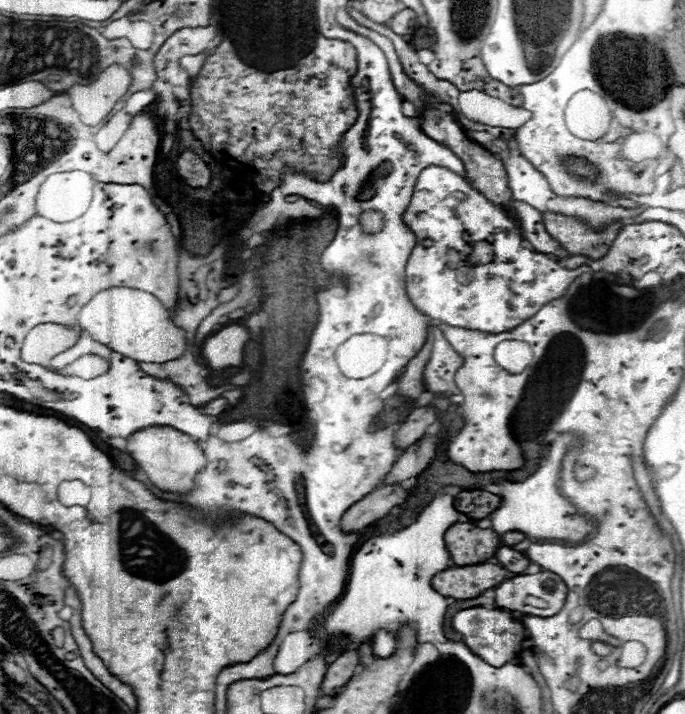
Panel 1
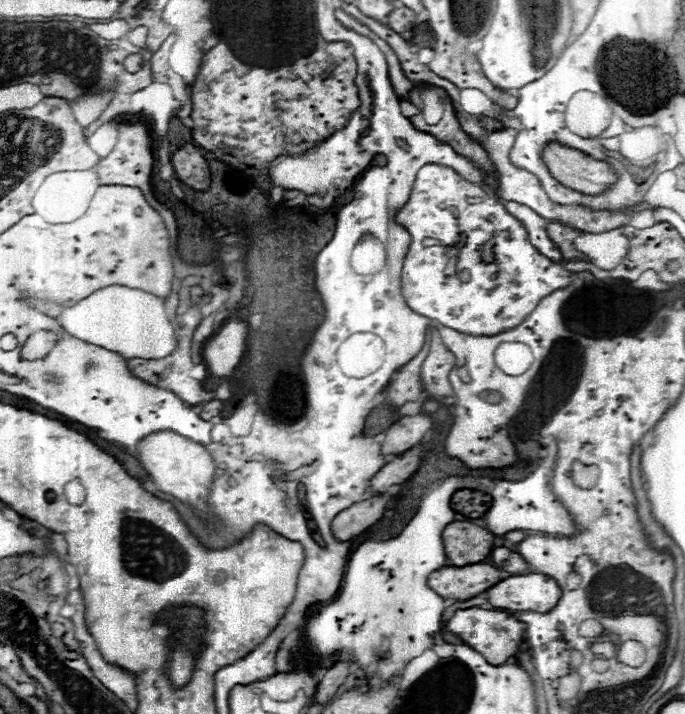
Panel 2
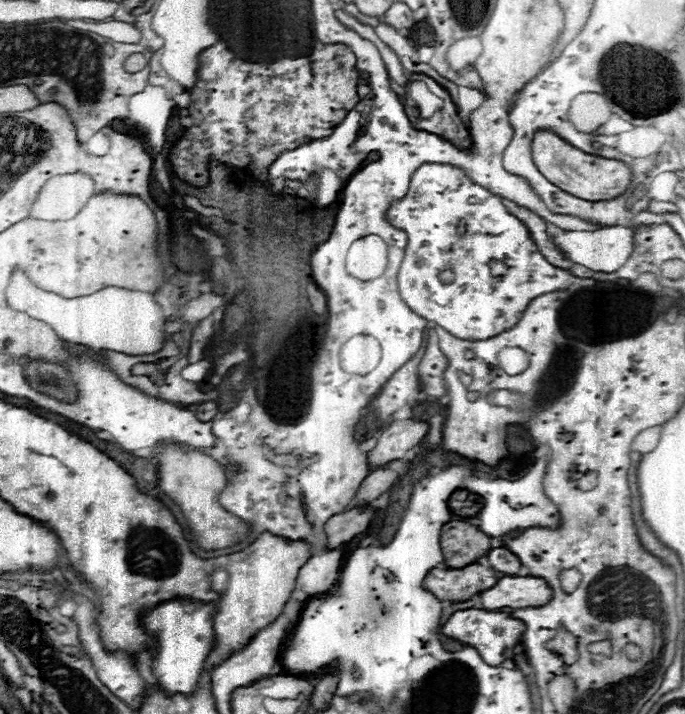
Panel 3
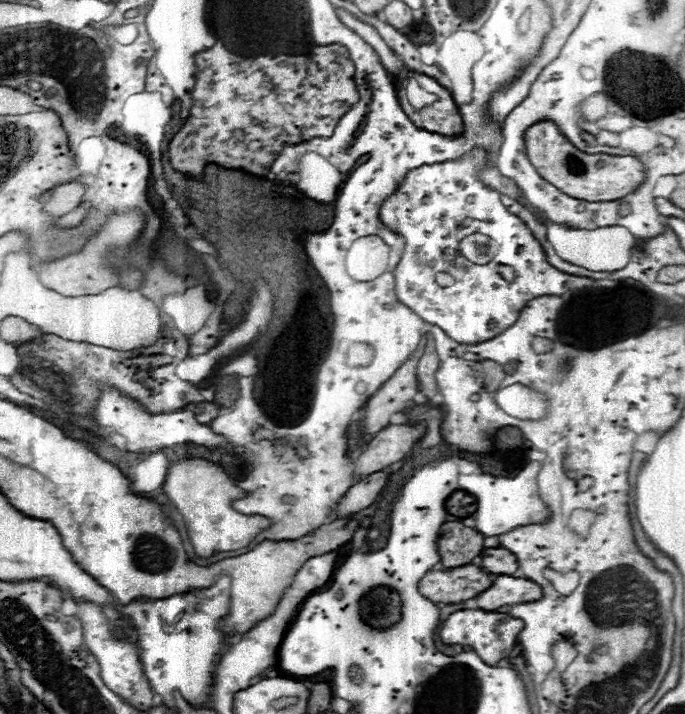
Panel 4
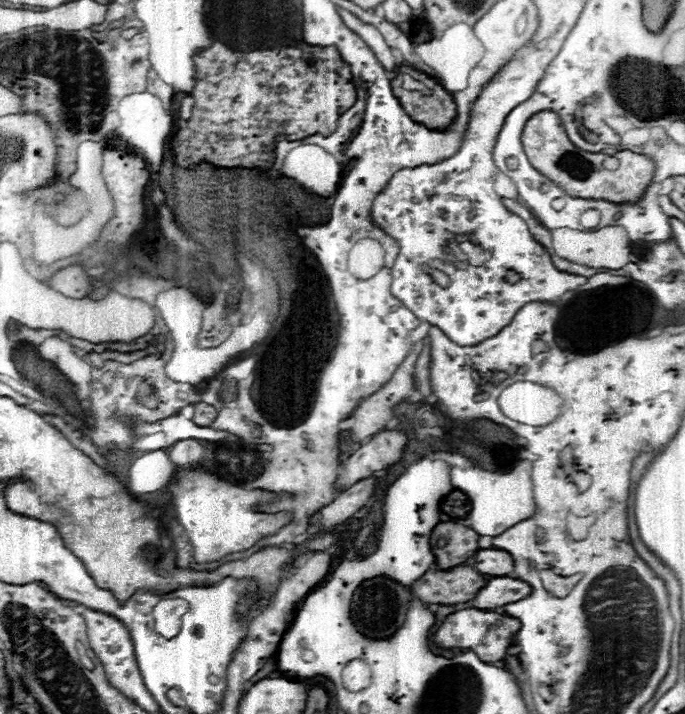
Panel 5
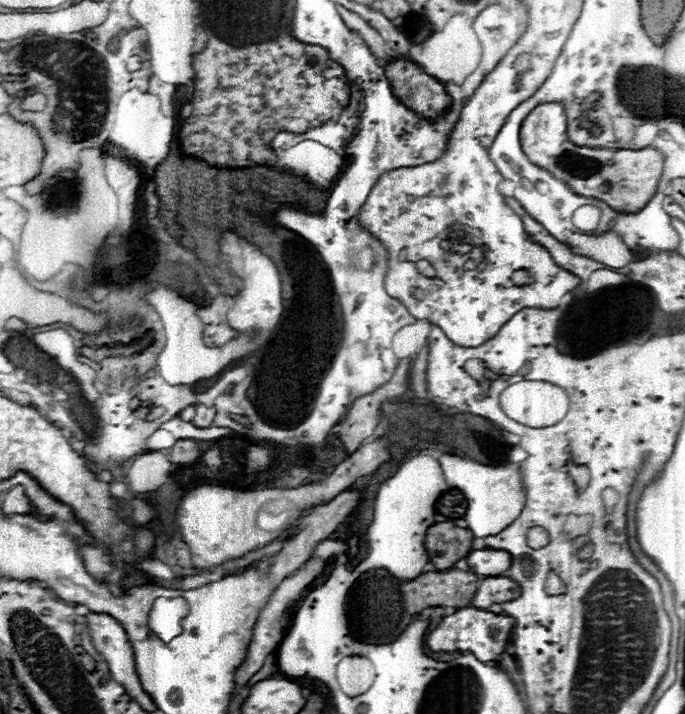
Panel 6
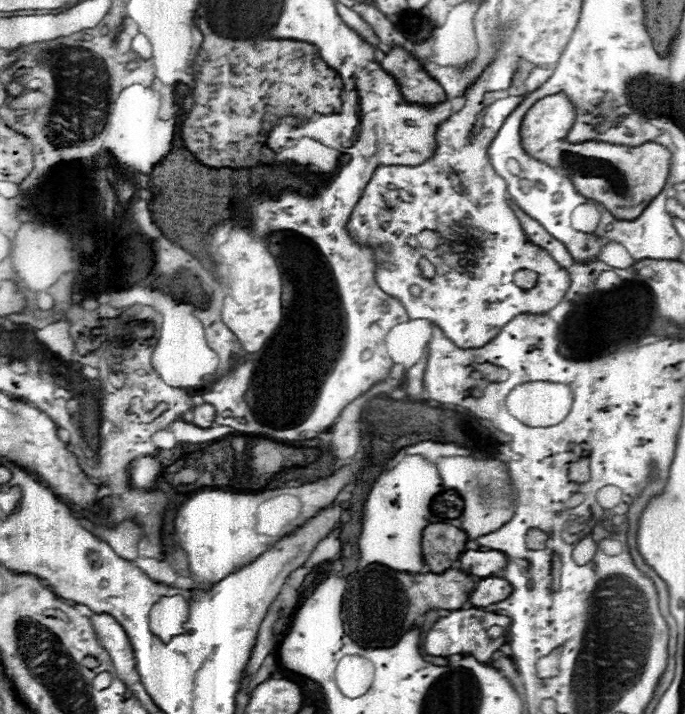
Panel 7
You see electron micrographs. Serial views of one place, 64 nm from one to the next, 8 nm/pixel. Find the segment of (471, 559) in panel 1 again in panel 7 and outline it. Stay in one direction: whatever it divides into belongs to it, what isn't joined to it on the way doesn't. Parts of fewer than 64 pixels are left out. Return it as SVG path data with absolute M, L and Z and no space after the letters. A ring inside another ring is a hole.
M428 524L422 532L422 558L428 566L428 572L444 572L448 570L464 552L468 542L466 532L452 524Z

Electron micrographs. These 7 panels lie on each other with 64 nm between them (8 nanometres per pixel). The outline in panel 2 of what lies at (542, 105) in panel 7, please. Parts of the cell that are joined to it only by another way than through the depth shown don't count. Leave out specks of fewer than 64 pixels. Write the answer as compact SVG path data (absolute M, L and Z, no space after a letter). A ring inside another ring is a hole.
M558 142L544 146L542 162L562 186L590 196L606 192L618 180L614 168L608 162L596 160Z

